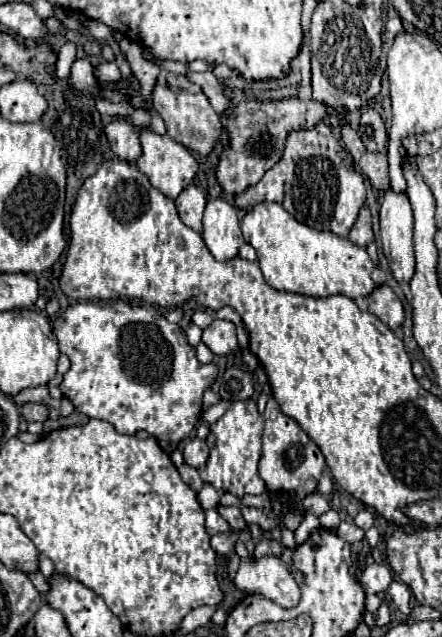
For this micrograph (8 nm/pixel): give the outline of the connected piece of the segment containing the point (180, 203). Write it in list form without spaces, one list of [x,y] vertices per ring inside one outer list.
[[[191,185],[175,199],[175,203],[177,203],[177,211],[179,211],[179,217],[183,219],[183,223],[199,233],[201,231],[203,209],[207,205],[205,193],[199,191],[195,185]]]

